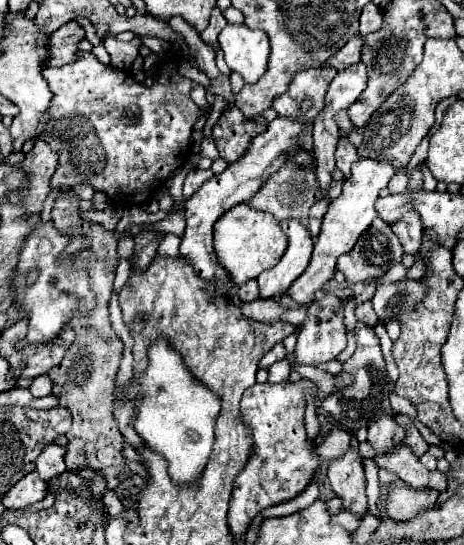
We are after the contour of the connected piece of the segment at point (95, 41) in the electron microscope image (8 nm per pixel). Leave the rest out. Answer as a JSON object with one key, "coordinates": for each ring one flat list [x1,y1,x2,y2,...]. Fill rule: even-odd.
{"coordinates":[[80,17,80,19,76,19,76,21,83,27,86,39,88,39,93,46,98,46,103,42,103,40,97,36,94,26,88,21,88,19]]}

